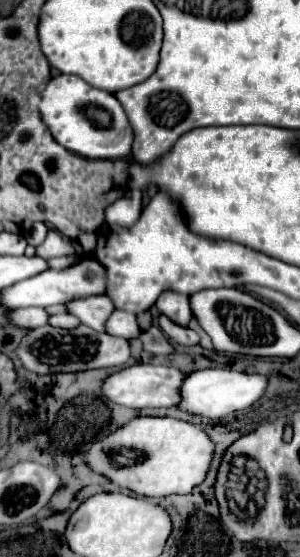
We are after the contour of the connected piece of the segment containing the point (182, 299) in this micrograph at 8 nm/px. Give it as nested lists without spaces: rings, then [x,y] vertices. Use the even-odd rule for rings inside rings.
[[[165,290],[159,300],[155,302],[161,314],[169,316],[173,322],[179,322],[181,326],[189,326],[191,320],[191,308],[189,308],[189,296],[179,294],[173,290]]]

